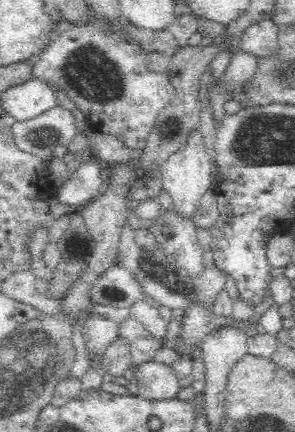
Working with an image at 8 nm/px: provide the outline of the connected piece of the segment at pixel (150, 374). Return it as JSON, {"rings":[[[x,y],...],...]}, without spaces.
{"rings":[[[148,360],[130,372],[137,378],[137,396],[151,400],[169,400],[177,397],[181,388],[180,378],[170,368],[153,360]]]}

